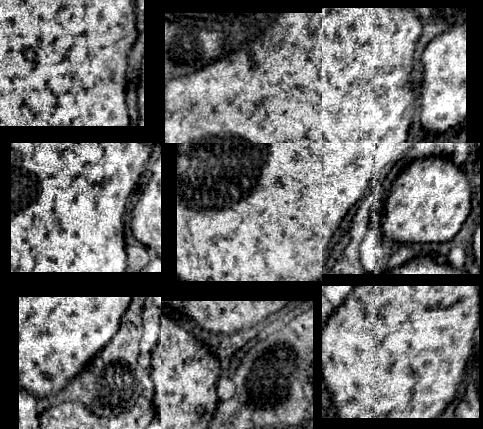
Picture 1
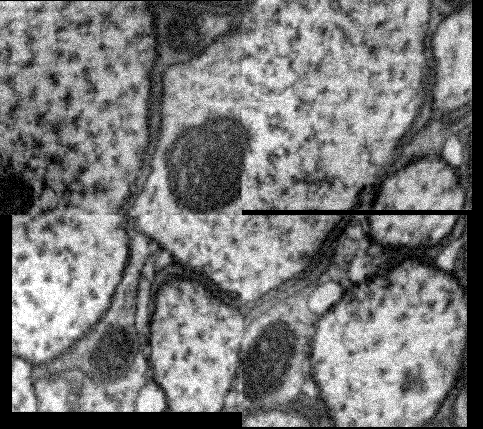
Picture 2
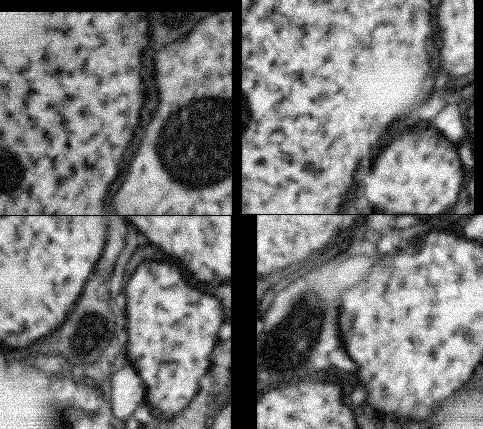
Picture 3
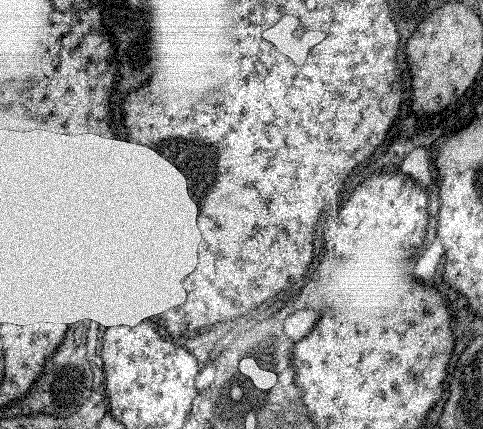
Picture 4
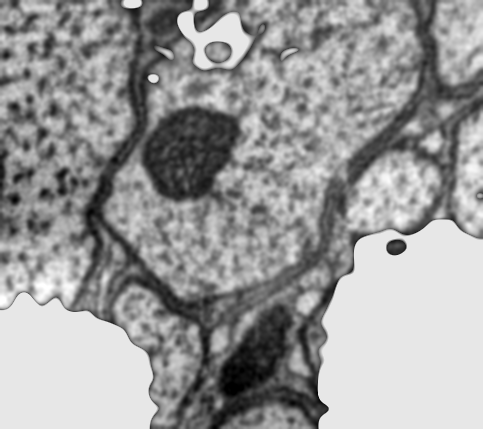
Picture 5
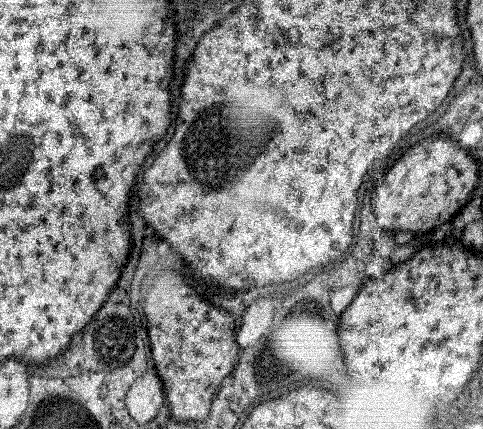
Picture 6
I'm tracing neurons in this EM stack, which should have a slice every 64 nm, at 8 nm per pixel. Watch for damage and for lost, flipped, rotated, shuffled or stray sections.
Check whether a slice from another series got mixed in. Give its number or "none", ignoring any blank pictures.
none

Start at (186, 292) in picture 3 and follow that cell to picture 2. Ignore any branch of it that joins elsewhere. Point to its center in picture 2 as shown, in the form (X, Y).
(197, 340)

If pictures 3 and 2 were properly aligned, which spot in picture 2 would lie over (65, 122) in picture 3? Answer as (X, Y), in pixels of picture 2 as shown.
(77, 140)

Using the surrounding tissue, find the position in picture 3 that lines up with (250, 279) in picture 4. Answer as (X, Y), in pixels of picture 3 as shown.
(304, 224)

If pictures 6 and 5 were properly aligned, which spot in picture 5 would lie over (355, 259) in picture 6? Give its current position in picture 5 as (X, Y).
(323, 262)

